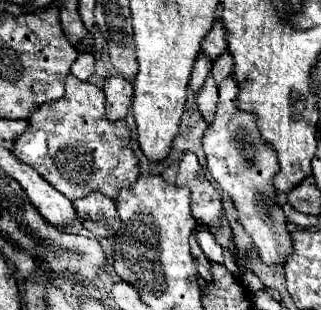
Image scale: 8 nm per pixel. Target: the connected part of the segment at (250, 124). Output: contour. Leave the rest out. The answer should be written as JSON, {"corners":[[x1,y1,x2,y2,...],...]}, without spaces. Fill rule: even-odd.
{"corners":[[232,74,222,80,218,110,214,114,214,122,208,124,204,132,202,148,212,178,216,180,218,188,232,198,238,210,238,220,252,236,260,260,267,265,284,265,292,254,294,244,288,230,286,214,276,198,278,190,272,184,276,172,280,170,280,162,276,158,274,148,268,146,268,142,260,136,256,114,244,112,236,106,238,92,238,80]]}

